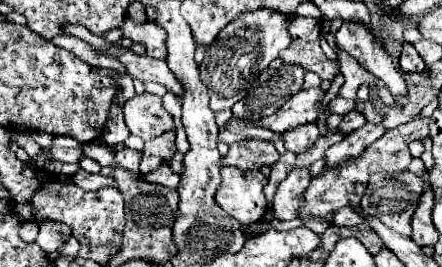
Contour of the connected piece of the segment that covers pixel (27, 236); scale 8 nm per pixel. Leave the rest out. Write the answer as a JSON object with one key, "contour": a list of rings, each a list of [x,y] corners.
{"contour":[[[34,221],[25,222],[22,223],[22,225],[23,226],[20,231],[21,239],[28,244],[35,241],[39,233],[39,225]]]}

